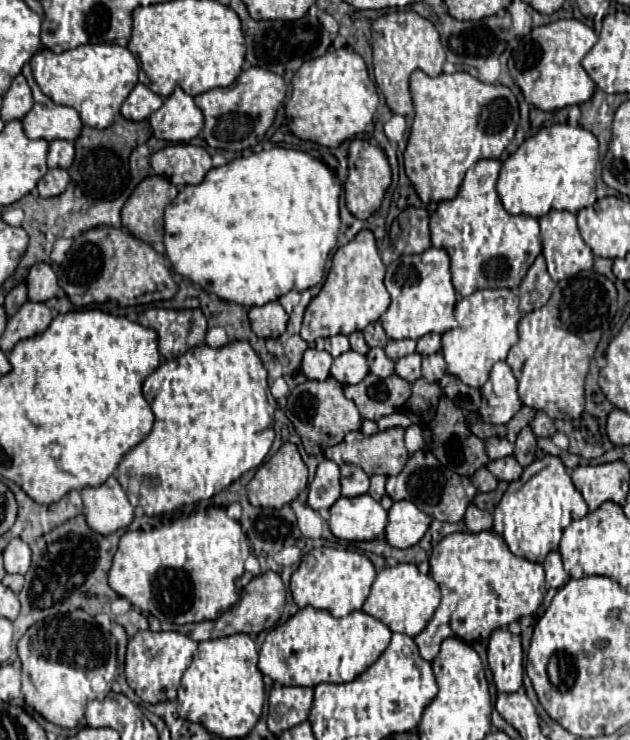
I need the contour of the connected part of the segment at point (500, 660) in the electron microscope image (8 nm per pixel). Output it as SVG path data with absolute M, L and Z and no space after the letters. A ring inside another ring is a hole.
M494 630L488 644L488 664L498 692L518 692L524 674L520 636L508 630Z

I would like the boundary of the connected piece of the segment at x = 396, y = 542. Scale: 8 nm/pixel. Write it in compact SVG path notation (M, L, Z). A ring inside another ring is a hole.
M394 502L388 510L386 542L394 548L410 548L420 542L420 538L430 528L432 518L418 510L412 502Z

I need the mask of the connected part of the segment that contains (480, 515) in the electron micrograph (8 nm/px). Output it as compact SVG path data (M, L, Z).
M470 504L466 514L464 514L464 522L468 526L470 532L482 532L482 530L490 530L492 528L492 514L486 510L480 510L478 506Z

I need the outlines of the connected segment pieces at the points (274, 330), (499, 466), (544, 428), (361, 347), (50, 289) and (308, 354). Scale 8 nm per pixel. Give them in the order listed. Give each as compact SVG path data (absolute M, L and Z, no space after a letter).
M268 302L264 306L252 306L248 310L252 332L258 338L278 338L286 330L288 314L280 302Z
M506 456L506 458L500 458L500 460L492 460L492 462L488 464L488 470L490 470L498 480L506 480L506 482L518 480L520 474L522 474L522 466L516 462L514 456Z
M536 412L536 416L534 416L534 420L530 422L530 426L532 426L532 432L540 438L540 436L552 436L554 432L556 432L556 428L554 428L554 422L544 414L544 412Z
M352 332L348 338L350 338L350 346L352 346L356 352L366 354L366 352L370 350L368 344L366 344L366 340L364 340L364 336L362 336L362 332Z
M40 262L30 268L26 284L28 284L28 298L32 302L48 302L58 292L56 272L46 262Z
M308 348L304 352L302 372L306 374L306 378L310 378L310 380L326 380L330 376L330 366L332 366L332 356L326 350L318 352L316 348Z

